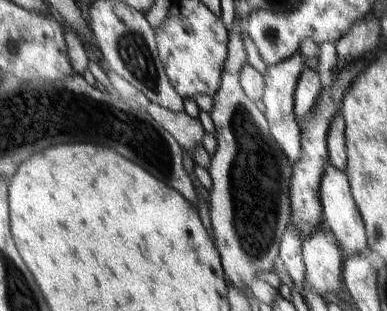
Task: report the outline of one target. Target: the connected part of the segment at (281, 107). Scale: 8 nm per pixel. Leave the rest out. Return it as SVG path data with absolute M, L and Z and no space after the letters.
M299 52L294 53L292 57L288 57L276 65L267 67L266 73L263 75L265 86L261 99L266 106L265 116L269 123L269 130L272 137L274 137L274 141L280 145L281 151L292 161L292 164L295 164L303 154L300 139L301 130L298 127L298 123L296 123L293 97L299 74L306 67L304 56Z

